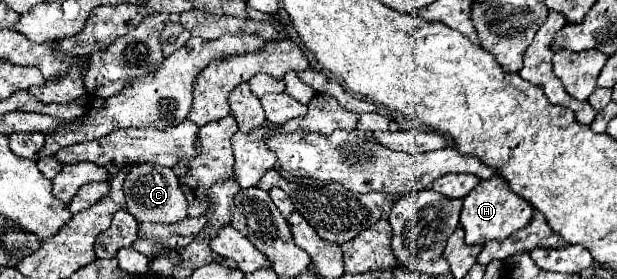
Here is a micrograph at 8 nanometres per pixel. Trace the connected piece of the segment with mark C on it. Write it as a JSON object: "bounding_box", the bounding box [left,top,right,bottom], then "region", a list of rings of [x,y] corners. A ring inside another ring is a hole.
{"bounding_box":[123,164,187,224],"region":[[[135,164],[125,178],[123,190],[127,198],[127,212],[133,214],[137,222],[173,224],[187,218],[187,200],[171,168],[163,168],[159,164]]]}

